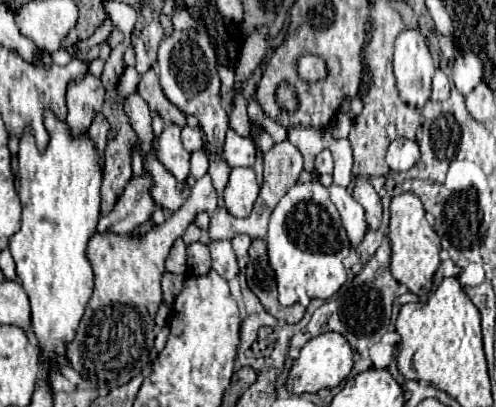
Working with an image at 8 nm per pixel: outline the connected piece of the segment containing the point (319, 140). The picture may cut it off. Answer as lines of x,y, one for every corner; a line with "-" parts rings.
292,126
286,128
288,132
288,140
292,144
296,144
306,160
306,170
314,170
314,158
332,146
334,138
330,136
330,132
320,132
320,130
306,130
304,126

